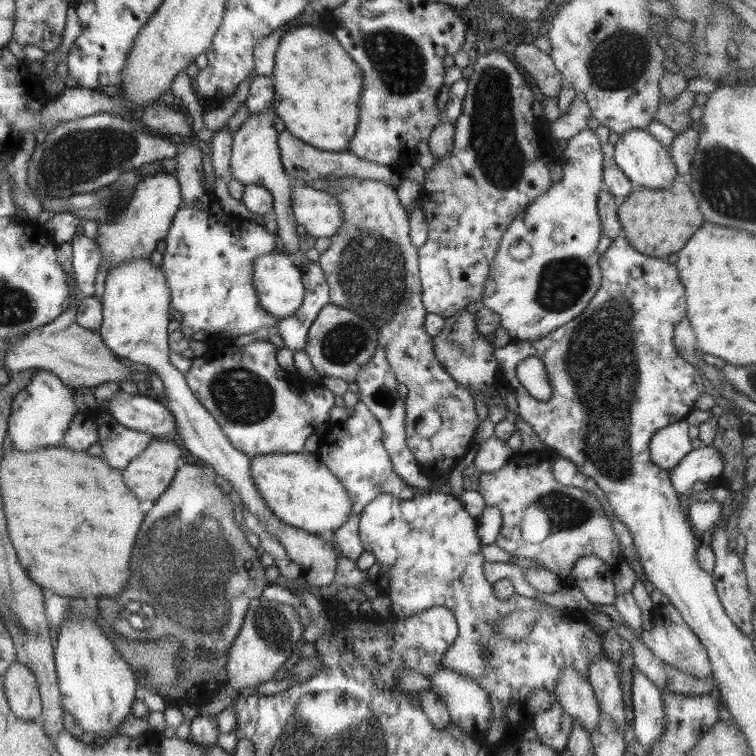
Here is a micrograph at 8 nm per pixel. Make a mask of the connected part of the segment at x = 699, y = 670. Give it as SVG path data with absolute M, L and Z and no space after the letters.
M653 604L651 607L651 628L642 633L642 644L659 660L679 669L696 679L704 679L712 674L705 648L697 635L685 624L680 613L672 604Z

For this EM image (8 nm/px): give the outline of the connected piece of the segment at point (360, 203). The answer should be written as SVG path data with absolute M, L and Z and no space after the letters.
M327 176L329 183L339 180L339 185L324 192L332 196L342 212L341 224L328 238L329 246L318 256L329 287L329 303L349 310L365 320L373 321L378 328L378 341L385 346L385 356L394 379L407 388L404 398L404 431L406 447L416 458L418 467L431 480L450 472L470 449L473 434L480 422L473 408L470 392L449 376L444 366L434 357L432 337L424 331L425 310L421 302L421 287L418 273L417 249L410 243L409 221L406 209L398 201L396 191L381 181L349 178L349 176Z

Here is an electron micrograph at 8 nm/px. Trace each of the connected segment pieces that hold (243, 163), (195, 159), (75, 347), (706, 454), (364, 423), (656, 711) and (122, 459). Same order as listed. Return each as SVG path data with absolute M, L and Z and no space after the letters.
M273 101L269 109L263 113L250 114L242 125L232 134L232 145L229 157L229 175L233 183L243 185L262 186L272 196L272 208L275 213L276 232L285 245L285 254L291 258L291 262L299 268L305 261L309 261L303 251L297 246L298 235L295 233L296 222L290 207L291 182L283 171L280 154L277 146L277 115Z
M191 143L176 145L175 178L180 188L180 203L163 238L165 249L160 269L170 290L170 309L181 314L180 329L185 340L209 343L212 338L237 338L278 323L261 308L251 280L252 260L273 251L275 237L267 233L263 225L221 209L213 193L207 192L201 185L201 153Z
M64 242L58 245L54 253L62 272L68 278L73 278L72 301L54 321L26 330L14 339L7 341L8 347L2 356L2 366L11 374L30 368L41 368L43 371L53 373L63 381L63 384L72 389L79 386L92 389L109 381L116 383L121 380L135 381L140 375L117 361L115 355L105 346L97 330L85 330L76 323L75 312L85 296L74 282L70 243Z
M709 444L691 449L668 473L673 490L683 498L692 484L712 482L721 471L720 454Z
M357 404L344 421L328 422L326 425L327 429L323 436L319 437L315 454L318 455L320 463L341 483L349 497L351 508L347 520L334 532L333 543L343 557L355 561L363 552L359 543L359 518L363 507L383 493L405 500L413 498L417 491L395 474L389 455L382 445L382 430L365 405Z
M631 663L629 676L634 737L649 748L662 731L661 691Z
M109 414L97 416L93 422L98 430L97 444L102 448L102 458L113 469L125 468L153 440L147 433L114 422Z

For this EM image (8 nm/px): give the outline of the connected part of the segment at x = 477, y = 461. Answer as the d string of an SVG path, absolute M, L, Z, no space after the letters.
M492 435L478 444L478 451L473 460L474 468L481 473L492 473L505 466L512 453L505 441Z

